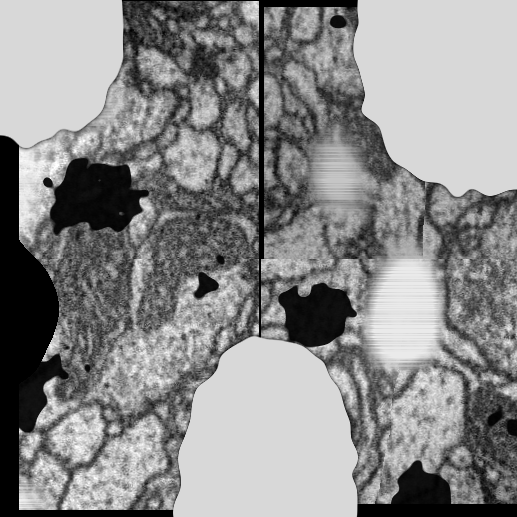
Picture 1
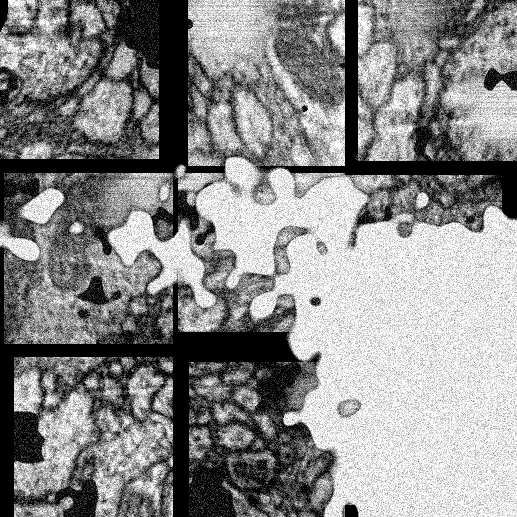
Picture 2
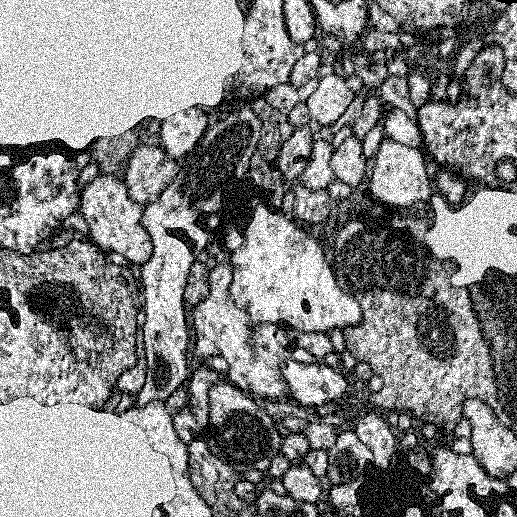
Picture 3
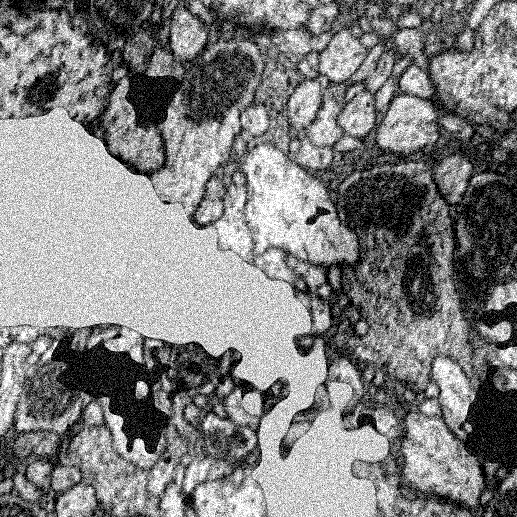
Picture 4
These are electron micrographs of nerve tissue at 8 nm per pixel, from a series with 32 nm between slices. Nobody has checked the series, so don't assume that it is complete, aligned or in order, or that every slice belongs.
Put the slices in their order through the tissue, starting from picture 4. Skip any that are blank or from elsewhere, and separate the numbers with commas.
4, 3, 2, 1

